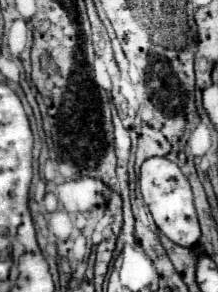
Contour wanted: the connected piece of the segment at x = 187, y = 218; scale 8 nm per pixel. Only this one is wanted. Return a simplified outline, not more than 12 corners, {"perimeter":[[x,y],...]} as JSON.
{"perimeter":[[166,157],[140,167],[156,227],[186,249],[200,241],[192,189]]}

